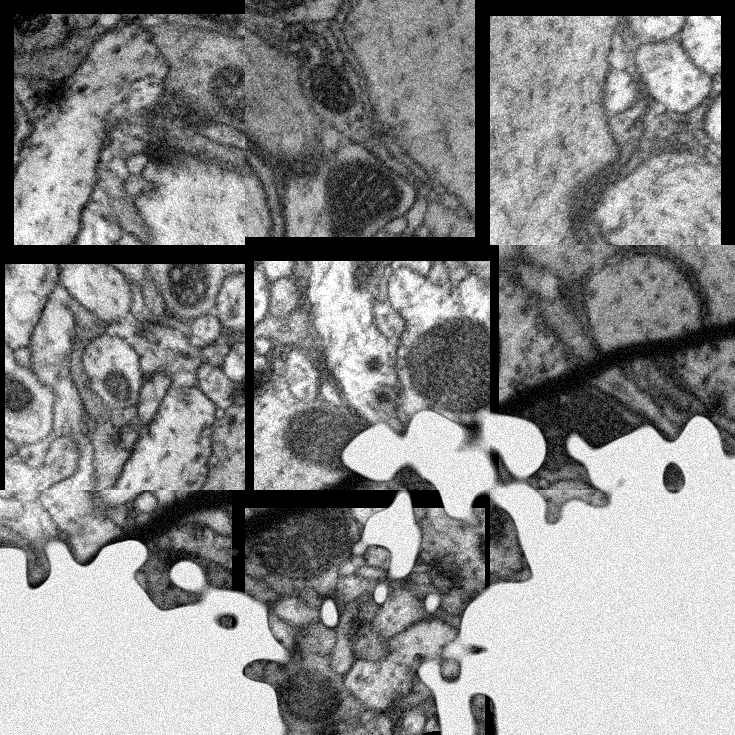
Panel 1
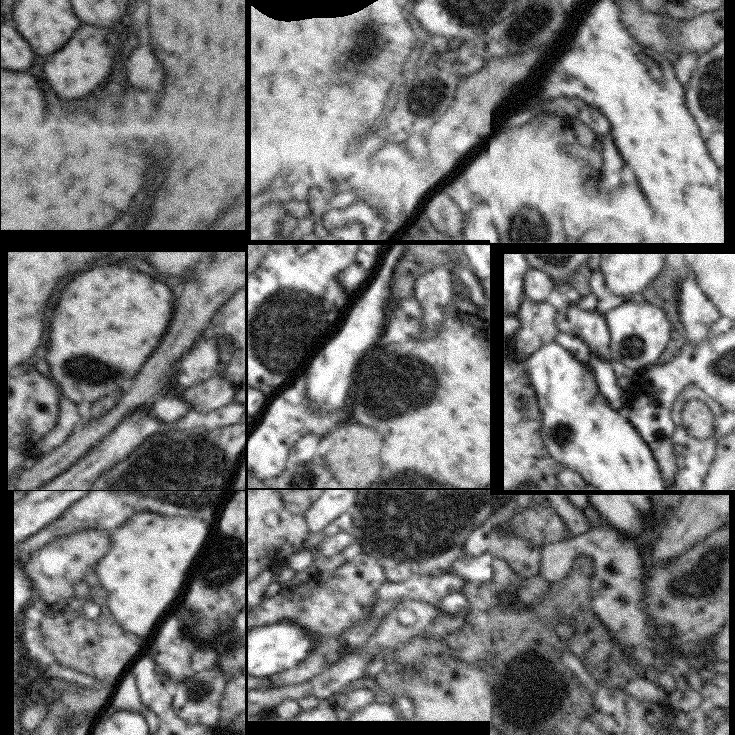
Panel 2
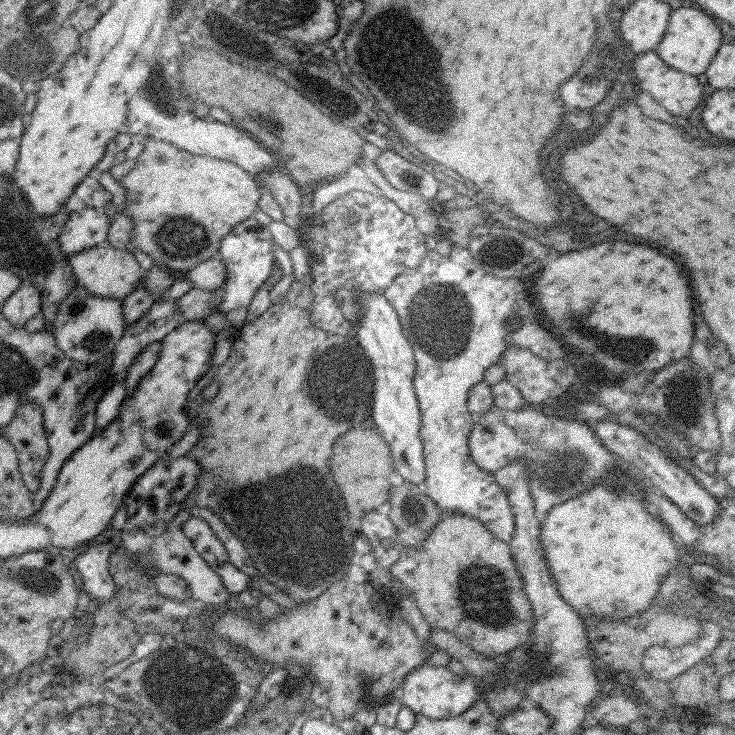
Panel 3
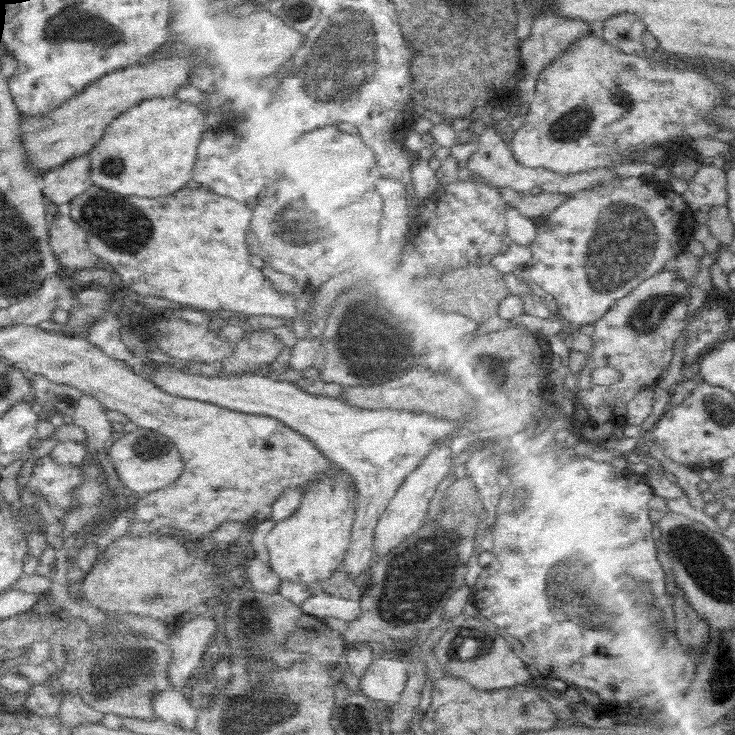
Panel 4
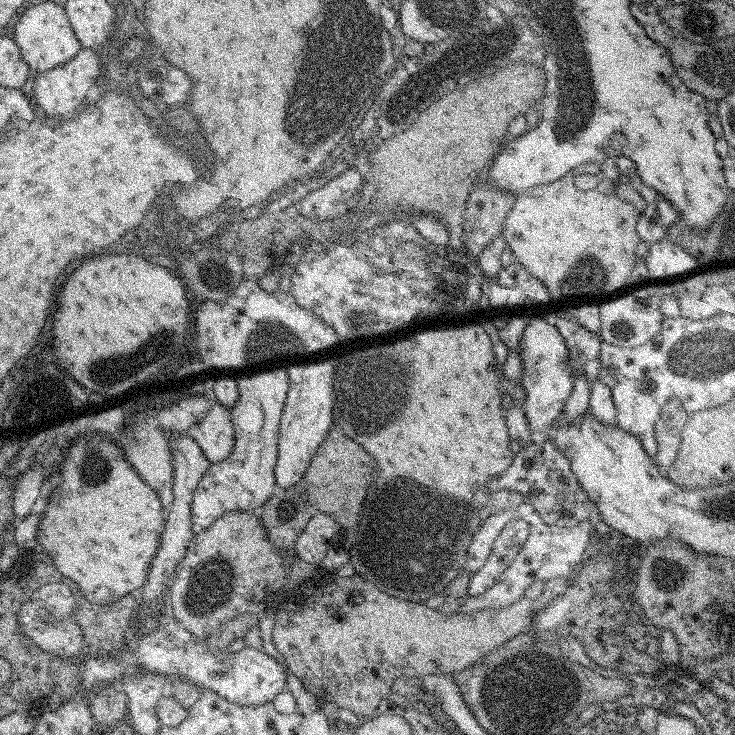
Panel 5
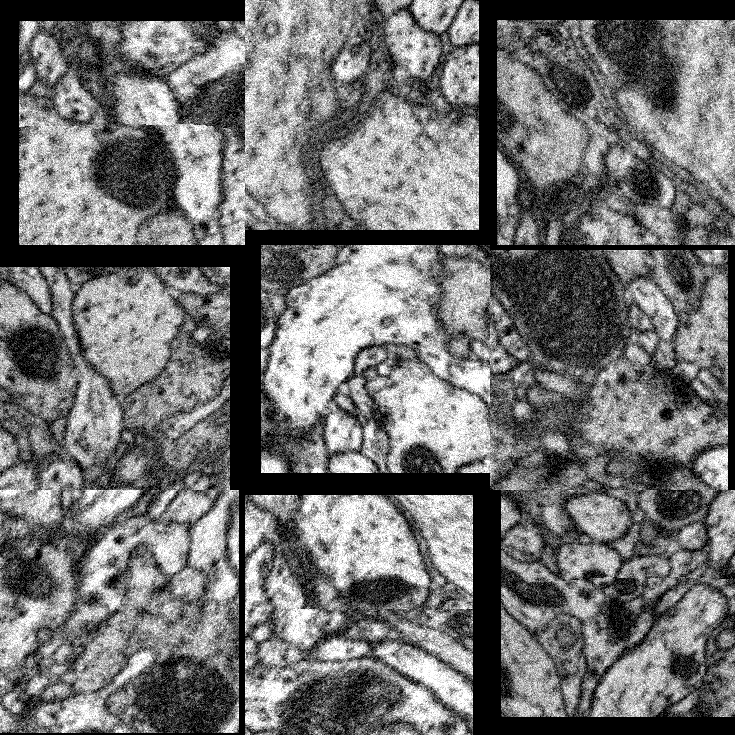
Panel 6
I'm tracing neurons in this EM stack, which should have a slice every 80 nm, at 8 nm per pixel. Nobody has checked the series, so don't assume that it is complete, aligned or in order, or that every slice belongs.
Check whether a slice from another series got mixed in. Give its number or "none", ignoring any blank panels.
4

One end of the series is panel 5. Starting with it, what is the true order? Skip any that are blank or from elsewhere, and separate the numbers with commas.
5, 3, 6, 2, 1

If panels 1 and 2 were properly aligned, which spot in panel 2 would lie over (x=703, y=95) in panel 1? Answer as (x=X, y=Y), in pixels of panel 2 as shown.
(x=54, y=77)

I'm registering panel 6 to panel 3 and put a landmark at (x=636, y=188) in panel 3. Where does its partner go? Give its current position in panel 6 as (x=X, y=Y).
(x=378, y=176)

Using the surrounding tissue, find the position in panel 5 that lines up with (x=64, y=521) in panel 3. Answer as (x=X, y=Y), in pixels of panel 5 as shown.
(x=643, y=502)

